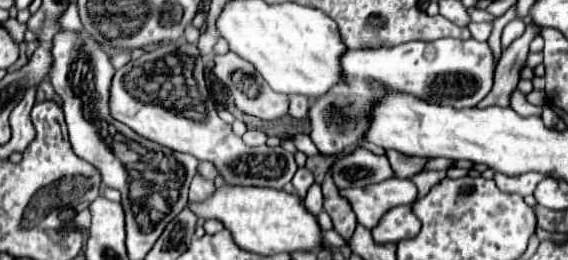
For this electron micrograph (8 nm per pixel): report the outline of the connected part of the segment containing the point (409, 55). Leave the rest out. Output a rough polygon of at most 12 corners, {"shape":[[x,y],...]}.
{"shape":[[447,37],[347,49],[309,107],[321,155],[359,145],[369,81],[465,109],[489,93],[489,43]]}

